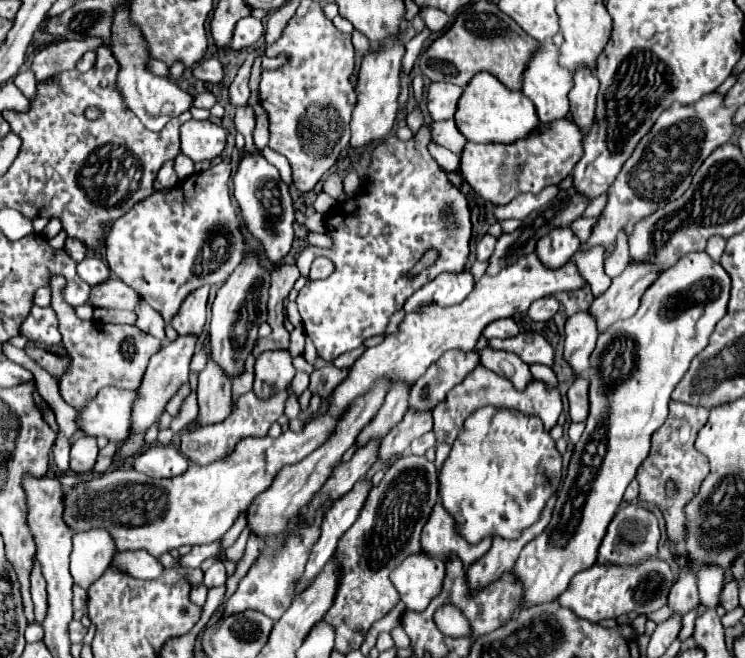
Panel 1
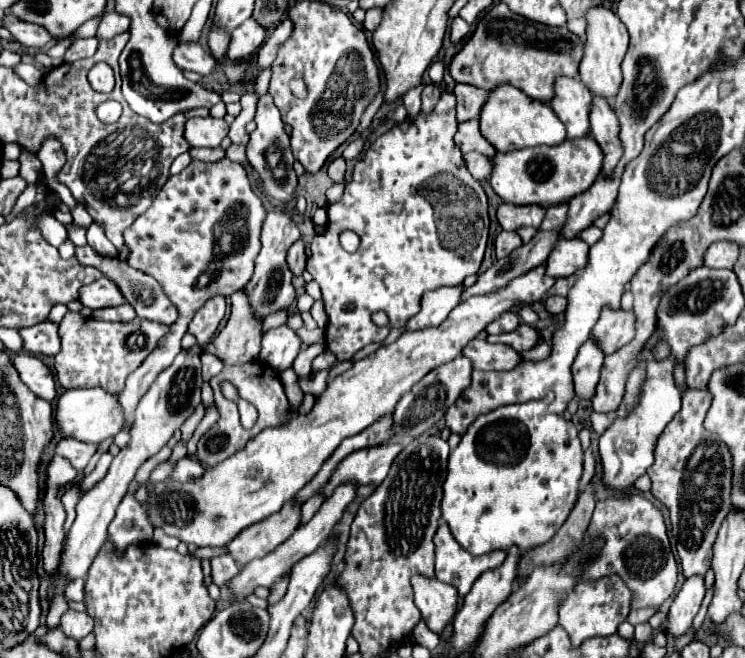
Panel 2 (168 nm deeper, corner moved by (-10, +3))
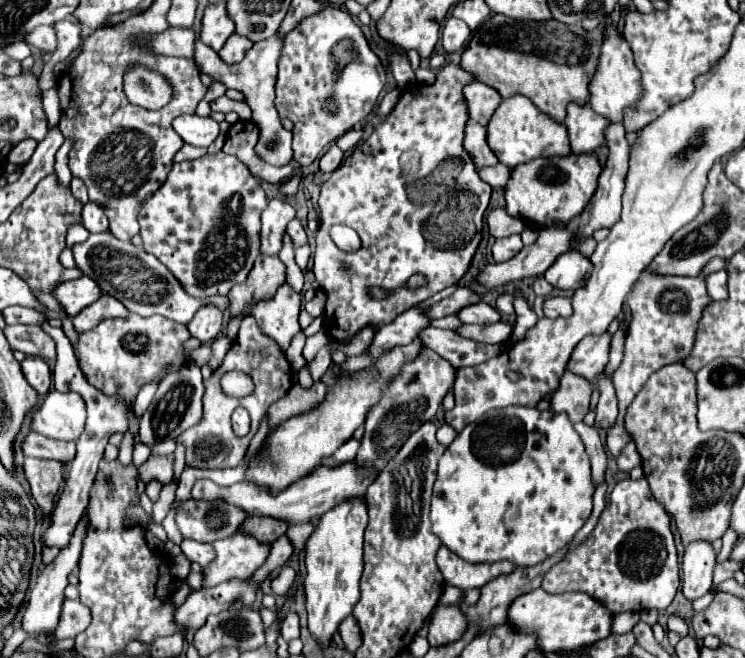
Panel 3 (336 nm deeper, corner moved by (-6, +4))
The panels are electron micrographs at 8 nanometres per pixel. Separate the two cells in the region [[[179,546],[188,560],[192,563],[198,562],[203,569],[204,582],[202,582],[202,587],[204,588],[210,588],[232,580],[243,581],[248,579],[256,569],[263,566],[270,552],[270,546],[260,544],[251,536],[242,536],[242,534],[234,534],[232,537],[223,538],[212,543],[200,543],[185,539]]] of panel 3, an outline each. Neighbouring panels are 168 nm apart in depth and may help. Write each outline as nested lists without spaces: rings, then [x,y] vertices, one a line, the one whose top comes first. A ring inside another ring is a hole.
[[[234,534],[211,543],[215,558],[202,570],[202,587],[210,588],[232,580],[243,581],[263,566],[268,558],[270,546],[260,544],[251,536]]]
[[[185,539],[179,545],[186,558],[193,562],[198,562],[201,568],[211,565],[212,559],[215,558],[215,551],[211,543],[200,543],[190,539]]]

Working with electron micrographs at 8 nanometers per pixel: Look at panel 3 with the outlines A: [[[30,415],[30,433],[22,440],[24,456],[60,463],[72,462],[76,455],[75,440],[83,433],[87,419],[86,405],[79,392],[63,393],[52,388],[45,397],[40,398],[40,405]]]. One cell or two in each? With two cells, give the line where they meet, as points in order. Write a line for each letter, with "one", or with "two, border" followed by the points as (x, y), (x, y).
A: two, border (30, 431), (56, 439), (74, 441)

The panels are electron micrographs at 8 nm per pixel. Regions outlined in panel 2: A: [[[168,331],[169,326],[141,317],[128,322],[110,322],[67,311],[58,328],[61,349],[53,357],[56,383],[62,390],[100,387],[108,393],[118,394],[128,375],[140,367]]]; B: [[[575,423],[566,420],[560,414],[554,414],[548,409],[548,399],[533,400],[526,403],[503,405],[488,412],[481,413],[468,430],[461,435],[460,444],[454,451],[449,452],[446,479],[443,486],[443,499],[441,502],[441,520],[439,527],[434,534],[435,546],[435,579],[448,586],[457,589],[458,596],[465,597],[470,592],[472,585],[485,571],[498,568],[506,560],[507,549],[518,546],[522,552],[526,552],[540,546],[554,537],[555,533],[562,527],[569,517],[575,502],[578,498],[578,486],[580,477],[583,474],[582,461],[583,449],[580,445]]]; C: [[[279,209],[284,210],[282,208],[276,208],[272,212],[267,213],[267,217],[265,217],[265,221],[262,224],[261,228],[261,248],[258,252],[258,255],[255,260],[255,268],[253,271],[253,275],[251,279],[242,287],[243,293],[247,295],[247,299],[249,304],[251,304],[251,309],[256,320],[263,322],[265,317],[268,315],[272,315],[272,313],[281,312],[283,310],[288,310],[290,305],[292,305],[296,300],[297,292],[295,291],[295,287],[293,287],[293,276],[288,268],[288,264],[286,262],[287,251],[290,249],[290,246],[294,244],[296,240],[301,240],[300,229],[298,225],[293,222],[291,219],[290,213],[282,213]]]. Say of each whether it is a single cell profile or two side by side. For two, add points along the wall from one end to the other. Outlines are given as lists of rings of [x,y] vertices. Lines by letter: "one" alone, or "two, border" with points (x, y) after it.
A: one
B: two, border (441, 520), (446, 523), (455, 540), (469, 553), (479, 555), (489, 550), (506, 550)
C: one

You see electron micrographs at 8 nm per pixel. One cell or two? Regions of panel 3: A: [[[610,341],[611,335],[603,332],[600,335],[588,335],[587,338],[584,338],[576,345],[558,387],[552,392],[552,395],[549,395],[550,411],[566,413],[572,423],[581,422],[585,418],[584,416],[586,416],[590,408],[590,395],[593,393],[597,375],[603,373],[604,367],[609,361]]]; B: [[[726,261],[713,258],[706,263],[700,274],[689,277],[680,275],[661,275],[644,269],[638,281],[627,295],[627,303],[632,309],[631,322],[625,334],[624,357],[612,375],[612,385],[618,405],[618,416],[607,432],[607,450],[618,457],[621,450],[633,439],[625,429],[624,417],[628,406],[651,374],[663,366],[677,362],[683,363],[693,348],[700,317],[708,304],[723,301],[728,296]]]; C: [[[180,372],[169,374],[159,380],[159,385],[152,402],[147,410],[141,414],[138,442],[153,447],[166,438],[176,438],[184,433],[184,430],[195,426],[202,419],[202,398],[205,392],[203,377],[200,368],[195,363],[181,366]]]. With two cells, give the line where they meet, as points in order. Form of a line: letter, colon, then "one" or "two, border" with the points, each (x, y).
A: two, border (566, 371), (581, 375), (593, 384)
B: two, border (725, 268), (713, 271), (705, 279), (708, 297), (712, 301)
C: one

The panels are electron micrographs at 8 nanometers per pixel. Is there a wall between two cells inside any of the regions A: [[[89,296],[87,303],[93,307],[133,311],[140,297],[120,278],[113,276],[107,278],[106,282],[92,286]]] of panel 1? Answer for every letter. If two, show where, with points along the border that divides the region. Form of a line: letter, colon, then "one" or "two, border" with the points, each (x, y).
A: one

